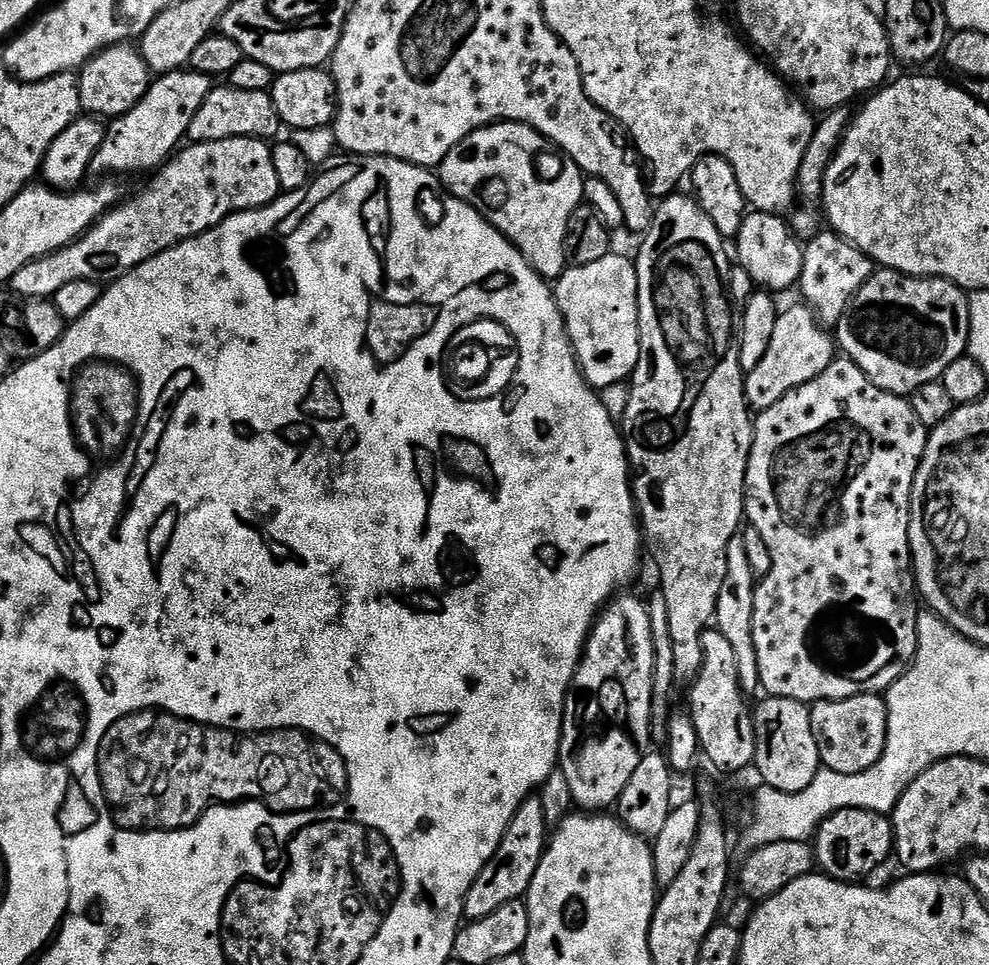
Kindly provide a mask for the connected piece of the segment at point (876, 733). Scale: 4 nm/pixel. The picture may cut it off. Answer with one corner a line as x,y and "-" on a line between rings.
880,694
855,696
845,700
820,700
811,705
814,742
818,742
818,754
823,767
838,776
849,776
870,770
882,758
888,733
888,706
885,697

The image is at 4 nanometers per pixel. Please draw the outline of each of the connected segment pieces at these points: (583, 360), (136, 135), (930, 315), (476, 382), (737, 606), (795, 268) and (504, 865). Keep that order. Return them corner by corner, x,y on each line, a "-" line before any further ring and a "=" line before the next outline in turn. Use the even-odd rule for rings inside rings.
610,254
590,262
590,266
568,266
554,284
556,305
564,319
564,329
576,352
580,373
597,390
612,388
629,379
640,357
640,327
638,326
638,274
635,263
624,256
=
181,70
157,75
151,86
146,90
142,102
138,102
138,106
134,106
134,110
115,117
107,125
102,146
98,146
98,150
92,159
91,171
93,173
148,171
148,173
151,173
167,164
170,157
181,147
182,141
187,137
190,122
194,122
194,114
198,114
198,106
202,106
202,102
206,102
206,98
212,93
213,87
213,77
204,76
201,72
=
876,270
850,301
840,321
834,325
834,340
839,351
847,359
853,360
870,378
870,382
896,396
907,397
914,390
918,390
918,386
940,380
946,366
967,353
969,330
970,310
965,289
949,280
=
479,320
467,334
454,334
444,357
444,377
448,391
457,393
461,400
495,400
499,392
512,385
519,365
520,348
504,325
496,320
=
738,534
730,542
728,553
726,554
726,579
722,581
722,590
718,590
718,606
716,607
714,628
715,631
722,634
722,638
726,638
726,642
730,642
730,646
734,646
734,658
738,658
740,687
748,694
761,691
758,658
756,657
756,647
754,646
754,594
756,593
757,583
758,577
754,574
754,570
750,570
750,562
746,559
744,537
=
749,211
734,241
735,259
749,272
753,285
772,294
784,292
787,288
795,289
799,285
802,274
804,244
793,229
793,233
788,229
784,219
783,215
775,212
=
533,794
518,806
498,850
494,850
494,858
478,874
474,886
466,894
464,915
469,921
486,918
486,914
494,914
506,902
527,897
530,882
534,882
534,874
538,870
540,860
544,857
545,847
550,839
550,826
546,822
546,814
542,814
542,802
539,795

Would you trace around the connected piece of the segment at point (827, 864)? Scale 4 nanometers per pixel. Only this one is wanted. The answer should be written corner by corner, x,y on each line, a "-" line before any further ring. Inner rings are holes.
838,810
824,819
814,837
816,849
816,868
831,880
845,884
867,881
871,872
876,872
888,856
893,855
896,832
892,829
891,819
883,812
870,810

